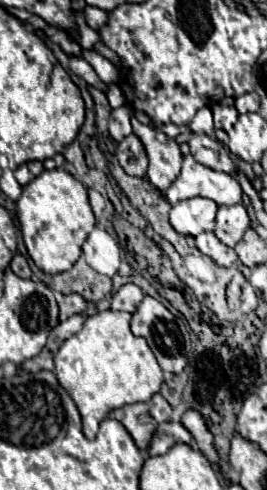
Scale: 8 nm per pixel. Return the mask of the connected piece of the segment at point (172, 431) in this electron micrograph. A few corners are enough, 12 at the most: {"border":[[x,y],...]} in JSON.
{"border":[[162,423],[148,455],[164,455],[176,443],[192,443],[182,423]]}

